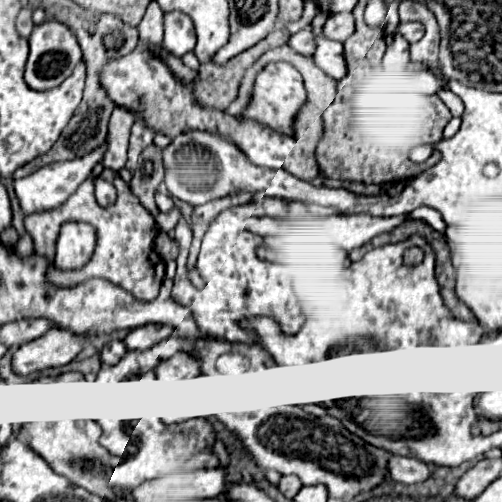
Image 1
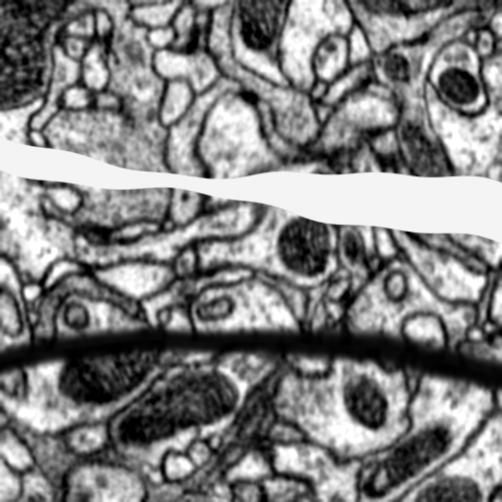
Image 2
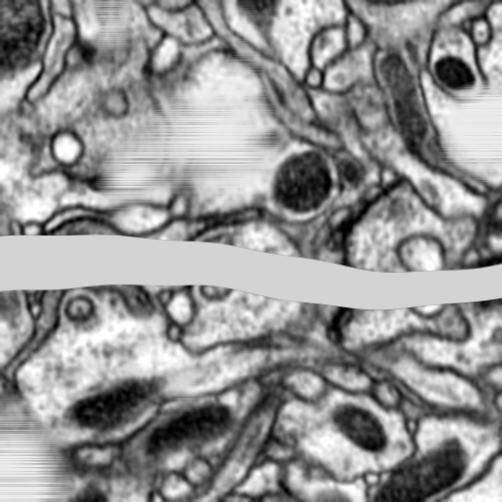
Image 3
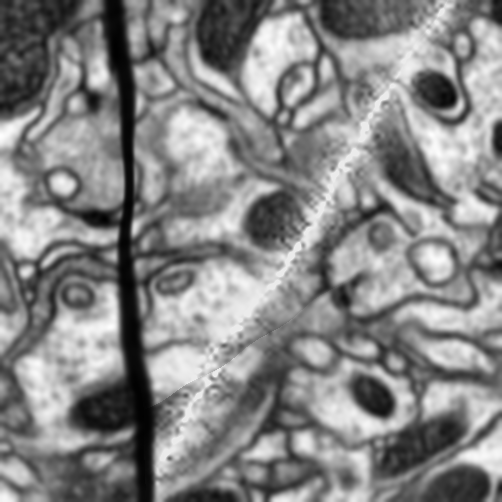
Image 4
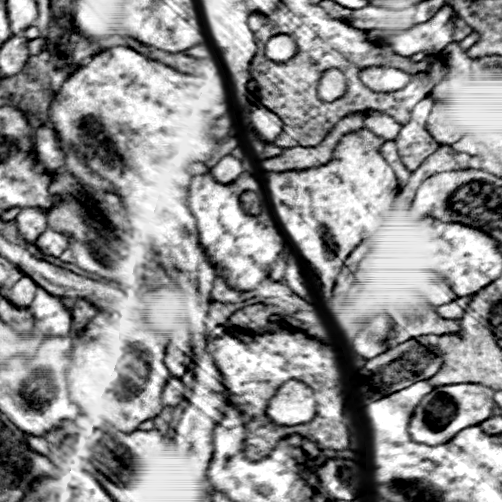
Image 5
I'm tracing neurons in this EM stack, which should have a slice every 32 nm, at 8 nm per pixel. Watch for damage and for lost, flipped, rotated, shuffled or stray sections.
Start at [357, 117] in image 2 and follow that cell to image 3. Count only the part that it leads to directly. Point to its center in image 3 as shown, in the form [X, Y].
[370, 93]

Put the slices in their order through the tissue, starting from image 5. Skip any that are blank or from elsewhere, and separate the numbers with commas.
5, 3, 4, 2, 1

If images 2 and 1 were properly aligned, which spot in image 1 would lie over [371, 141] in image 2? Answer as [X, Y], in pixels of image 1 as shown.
[139, 112]

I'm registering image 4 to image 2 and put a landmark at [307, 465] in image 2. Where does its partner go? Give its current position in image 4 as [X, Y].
[321, 446]

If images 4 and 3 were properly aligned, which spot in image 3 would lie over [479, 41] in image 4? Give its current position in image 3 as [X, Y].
[498, 27]

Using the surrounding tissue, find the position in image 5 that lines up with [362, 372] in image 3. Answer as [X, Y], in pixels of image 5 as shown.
[186, 368]

